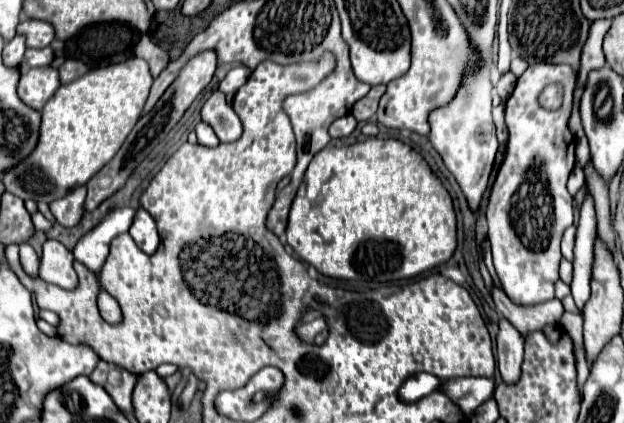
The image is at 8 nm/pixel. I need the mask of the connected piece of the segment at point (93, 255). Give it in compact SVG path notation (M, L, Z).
M130 207L110 209L96 227L92 227L84 237L80 237L80 241L72 251L74 257L82 261L88 269L98 271L108 255L110 241L116 235L128 231L132 225L132 219L134 219L134 209Z

